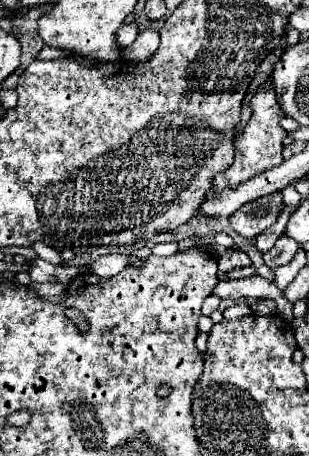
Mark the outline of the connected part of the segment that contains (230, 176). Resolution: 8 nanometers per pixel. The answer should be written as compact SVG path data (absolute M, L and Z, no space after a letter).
M265 83L259 89L259 93L255 93L255 97L251 99L251 119L249 119L243 135L239 135L235 139L235 161L233 161L233 165L213 179L213 191L215 193L219 193L225 187L237 187L239 183L243 183L243 181L247 181L247 179L251 179L251 177L279 165L283 161L281 139L287 133L279 125L281 117L283 117L283 111L281 111L281 107L277 103L275 91L271 87L271 83Z

